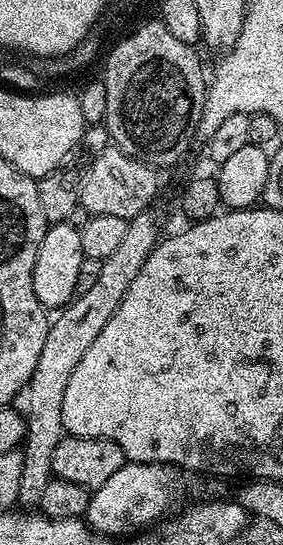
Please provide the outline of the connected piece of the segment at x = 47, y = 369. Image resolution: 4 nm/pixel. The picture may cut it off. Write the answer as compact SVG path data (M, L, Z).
M153 211L128 218L123 244L101 262L95 284L89 290L77 293L73 300L58 312L61 314L50 320L42 354L39 355L39 362L27 386L29 411L25 413L26 439L23 443L23 475L19 478L19 495L16 502L18 506L40 506L43 491L47 488L47 483L54 478L55 447L59 447L61 438L66 436L63 427L63 394L67 391L67 383L71 380L71 374L75 372L79 359L83 359L83 354L87 352L87 347L95 343L99 331L107 327L107 319L111 319L119 303L123 303L123 295L127 295L127 287L131 287L143 263L147 263L151 251L159 243L159 238L162 236L160 233L161 225L157 222Z

